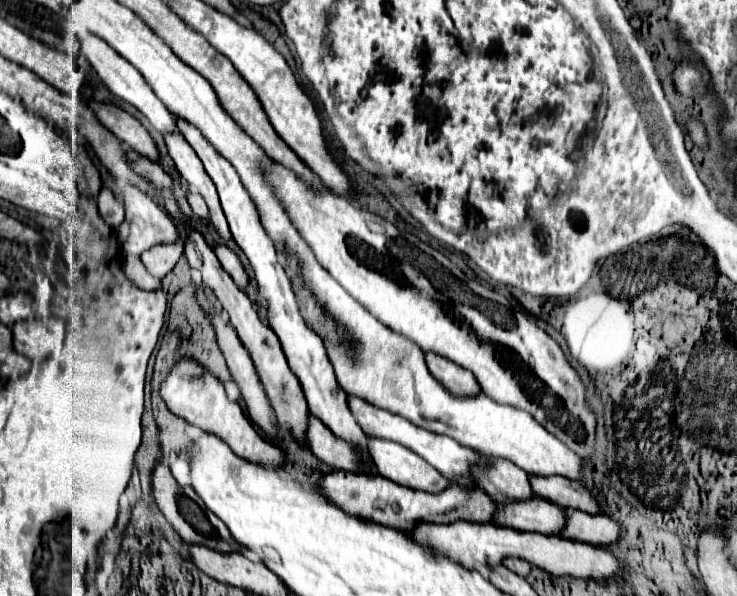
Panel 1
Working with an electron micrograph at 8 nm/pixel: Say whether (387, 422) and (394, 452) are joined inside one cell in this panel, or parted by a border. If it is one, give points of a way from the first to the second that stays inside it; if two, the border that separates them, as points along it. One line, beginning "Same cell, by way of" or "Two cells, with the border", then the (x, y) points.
Two cells, with the border (368, 437), (384, 438), (385, 440), (399, 442), (399, 444), (410, 448), (419, 456), (422, 456), (431, 466), (434, 466), (448, 479)

